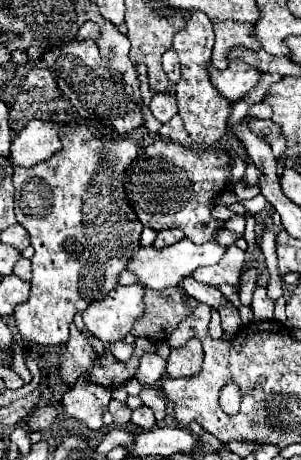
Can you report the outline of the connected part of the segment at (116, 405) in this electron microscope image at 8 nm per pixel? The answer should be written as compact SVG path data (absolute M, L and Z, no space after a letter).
M111 400L109 402L109 412L113 414L113 426L125 426L129 424L129 418L131 418L131 408L119 400Z

